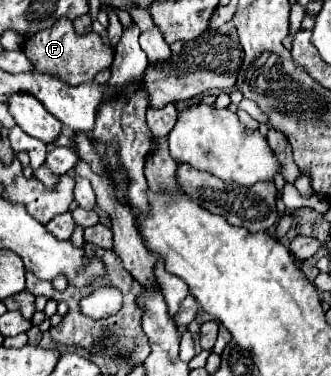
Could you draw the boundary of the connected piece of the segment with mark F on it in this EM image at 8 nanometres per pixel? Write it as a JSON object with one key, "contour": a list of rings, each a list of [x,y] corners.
{"contour":[[[58,19],[58,23],[54,23],[50,29],[42,29],[34,35],[30,35],[22,47],[22,51],[26,53],[28,61],[32,63],[32,67],[36,71],[54,71],[62,81],[76,85],[76,83],[84,83],[84,81],[92,81],[94,75],[106,67],[110,67],[114,51],[104,45],[102,37],[94,31],[90,31],[88,35],[78,35],[74,31],[74,25],[70,19]]]}

